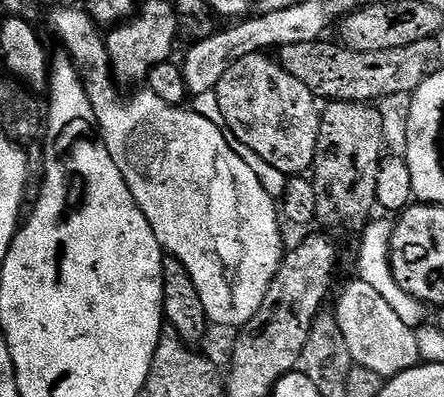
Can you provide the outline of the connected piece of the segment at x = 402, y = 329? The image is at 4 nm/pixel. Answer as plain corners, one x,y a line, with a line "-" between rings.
349,282
341,290
337,298
337,310
335,317
339,324
339,332
343,334
343,340
347,340
347,348
351,348
351,356
356,365
363,368
371,368
371,372
379,372
379,376
386,380
394,378
396,374
402,374
418,365
422,361
417,343
417,330
409,327
401,319
401,314
372,286
369,282

